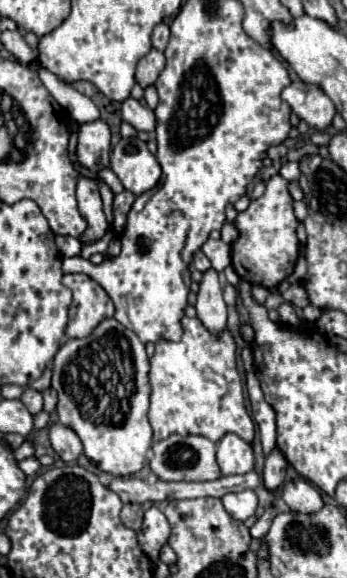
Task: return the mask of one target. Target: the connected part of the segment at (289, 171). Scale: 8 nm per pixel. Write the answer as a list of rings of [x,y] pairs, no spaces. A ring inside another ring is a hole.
[[[288,161],[282,166],[282,169],[280,169],[279,173],[283,178],[288,179],[288,182],[298,181],[301,174],[299,163]]]

